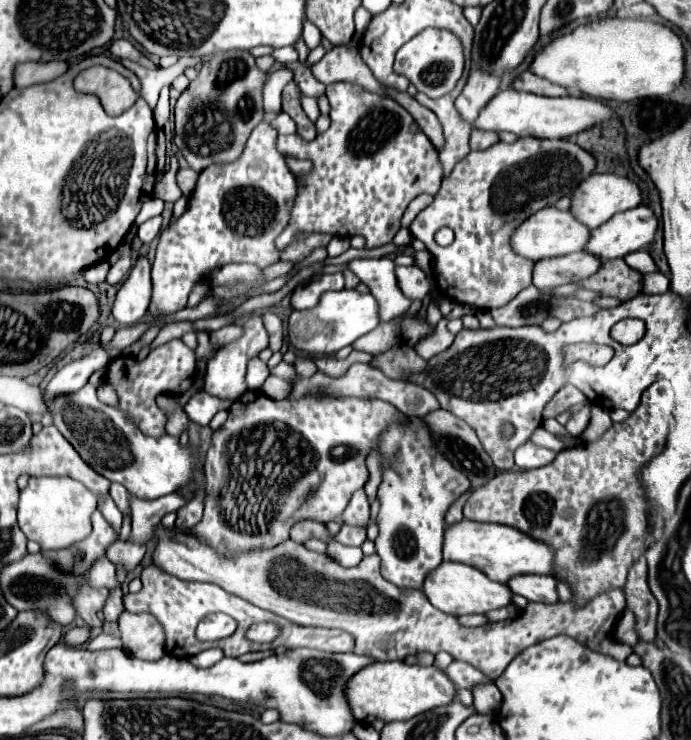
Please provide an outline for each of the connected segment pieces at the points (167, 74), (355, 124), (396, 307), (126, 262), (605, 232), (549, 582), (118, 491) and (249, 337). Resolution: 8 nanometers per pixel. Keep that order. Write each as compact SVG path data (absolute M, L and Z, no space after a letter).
M182 57L173 66L167 69L160 69L160 71L146 69L146 67L136 65L136 63L132 63L132 61L120 61L120 63L122 63L126 69L130 69L130 71L134 71L134 73L138 75L138 79L142 81L142 95L144 95L144 99L146 99L154 111L162 87L168 85L168 83L173 81L177 76L183 74L186 68L194 67L194 65L202 63L202 59Z
M340 81L326 87L326 97L330 101L330 119L332 125L328 131L318 135L314 141L306 143L298 135L278 135L276 149L282 155L292 155L296 159L310 159L314 169L310 175L302 175L304 185L300 187L300 195L292 207L292 219L284 233L276 239L276 247L284 251L300 231L316 231L316 233L332 233L338 237L362 235L366 237L366 247L380 247L394 239L400 229L400 219L408 203L420 193L436 193L440 189L444 169L438 159L438 151L430 143L430 139L416 125L412 115L398 105L394 99L380 97L364 91L364 87Z
M388 257L382 259L354 259L346 265L364 285L368 285L370 293L378 303L380 323L388 323L400 317L412 301L400 293L394 275L394 261Z
M136 225L128 231L128 235L124 237L124 241L122 241L120 247L116 249L116 251L120 253L120 257L118 257L118 261L110 267L108 277L106 277L106 281L108 281L110 285L114 285L114 283L118 283L120 279L124 279L126 273L130 271L130 267L132 267L132 261L130 261L130 243L132 243L132 237L134 237L134 235L136 235Z
M638 205L636 209L616 213L616 217L610 217L604 225L592 229L584 251L598 259L626 257L652 243L656 227L658 221L654 211L646 205Z
M516 575L512 581L506 583L506 587L514 595L522 595L528 601L538 603L556 603L556 579L552 575Z
M112 483L110 495L112 495L114 503L118 505L118 509L122 511L122 515L124 515L124 517L130 517L130 495L128 495L128 491L124 489L124 485Z
M252 315L246 323L244 323L244 335L232 343L228 343L226 347L218 349L216 357L210 359L208 367L206 367L206 377L204 377L204 391L213 395L214 397L220 397L220 399L228 399L228 401L234 401L236 397L240 397L240 393L244 393L248 387L246 387L246 381L244 381L244 375L246 375L246 365L252 357L256 357L264 347L268 347L268 333L262 325L262 317L258 315Z

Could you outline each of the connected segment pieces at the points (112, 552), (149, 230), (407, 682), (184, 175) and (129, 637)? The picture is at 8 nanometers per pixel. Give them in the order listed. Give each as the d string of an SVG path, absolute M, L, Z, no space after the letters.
M117 540L107 549L107 558L114 564L121 564L126 572L133 570L143 559L146 545L139 547L138 544Z
M156 215L148 219L146 223L142 223L138 227L138 237L142 239L142 243L150 243L160 233L160 225L162 225L162 215Z
M388 661L388 663L370 663L362 667L348 679L344 693L348 697L348 705L354 719L357 722L370 724L376 719L386 723L406 721L428 709L448 705L454 699L456 689L454 683L446 677L446 673L436 669L434 665L418 667L418 665L406 665L404 661L392 661L392 663Z
M190 167L188 169L178 169L178 173L176 173L176 183L186 197L192 195L192 191L196 187L196 179L198 179L198 173Z
M123 610L118 618L124 651L138 659L156 661L164 657L164 629L151 614L135 615Z

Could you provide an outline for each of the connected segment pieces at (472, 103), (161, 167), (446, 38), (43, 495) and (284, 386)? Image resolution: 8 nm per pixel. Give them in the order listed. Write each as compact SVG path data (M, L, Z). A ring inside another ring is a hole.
M472 67L468 83L462 91L462 95L456 99L456 107L460 109L462 117L472 125L472 121L476 119L476 113L482 105L486 105L500 87L500 77L494 73L486 73L478 67Z
M157 129L156 132L156 171L165 173L166 163L166 139L163 129Z
M424 29L414 39L410 39L406 45L402 45L396 53L394 63L396 73L406 75L410 83L430 99L438 99L446 93L450 93L458 79L462 77L464 69L464 53L462 53L462 41L448 29Z
M32 477L28 487L20 491L18 525L22 533L40 545L42 551L60 551L80 543L90 535L90 517L96 511L96 497L90 489L68 477Z
M268 377L266 381L264 381L264 385L262 385L262 391L264 391L264 395L268 395L268 397L272 397L272 399L278 399L278 401L282 401L282 399L286 399L288 397L288 393L290 393L290 383L286 381L286 379L280 379L280 377Z

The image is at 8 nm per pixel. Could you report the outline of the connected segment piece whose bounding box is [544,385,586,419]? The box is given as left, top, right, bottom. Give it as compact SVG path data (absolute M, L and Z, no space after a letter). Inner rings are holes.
M568 385L568 387L562 387L552 399L550 403L544 407L544 419L548 417L558 417L560 413L568 411L570 407L574 405L584 405L586 403L586 397L582 391L578 391L576 387Z

